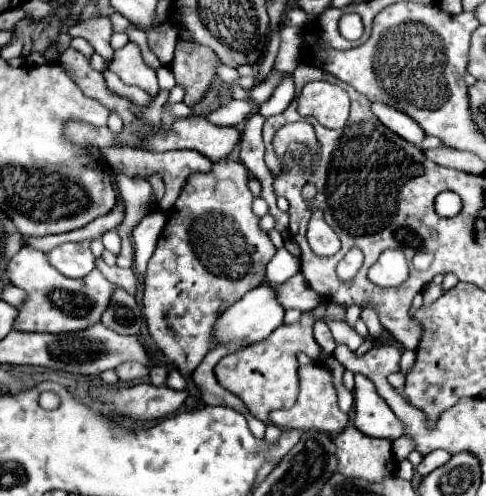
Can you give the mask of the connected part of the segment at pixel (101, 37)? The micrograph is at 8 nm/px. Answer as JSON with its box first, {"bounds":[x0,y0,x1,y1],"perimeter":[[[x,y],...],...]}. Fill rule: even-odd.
{"bounds":[67,17,113,63],"perimeter":[[[97,17],[89,19],[85,23],[77,23],[67,31],[71,37],[85,37],[93,49],[105,59],[105,63],[111,61],[113,49],[109,47],[109,37],[111,37],[111,21],[109,17]]]}

